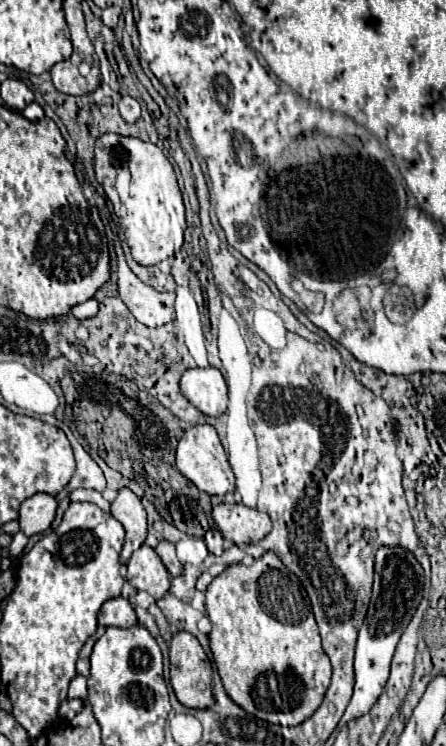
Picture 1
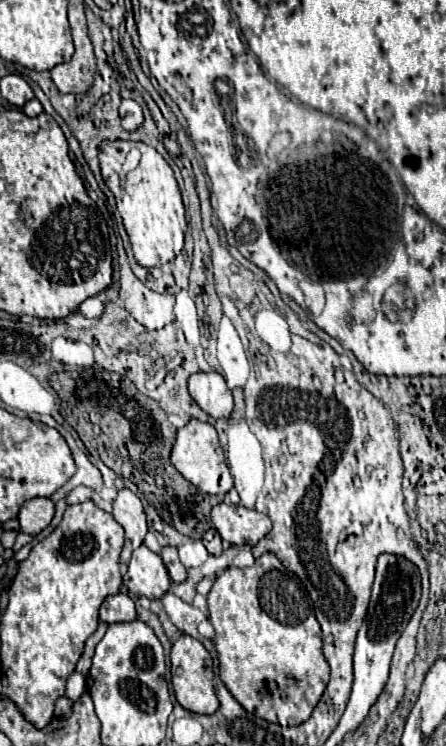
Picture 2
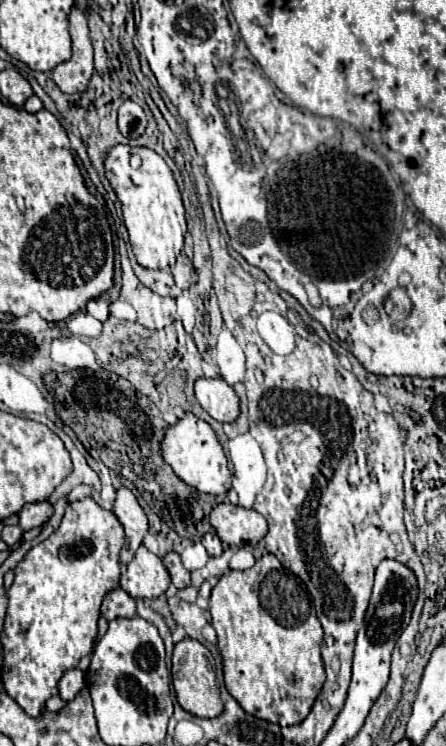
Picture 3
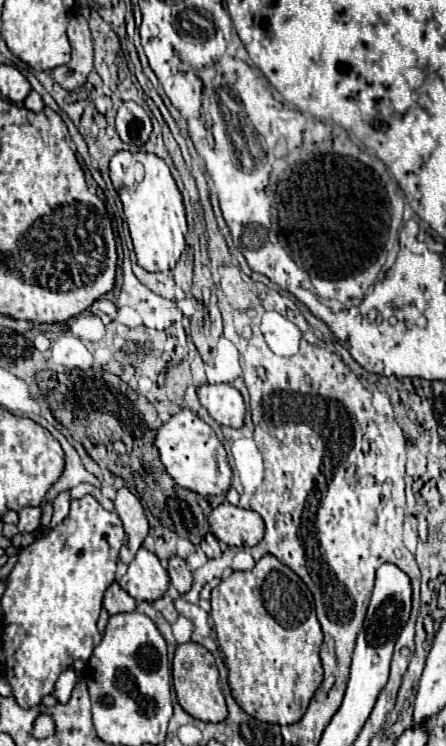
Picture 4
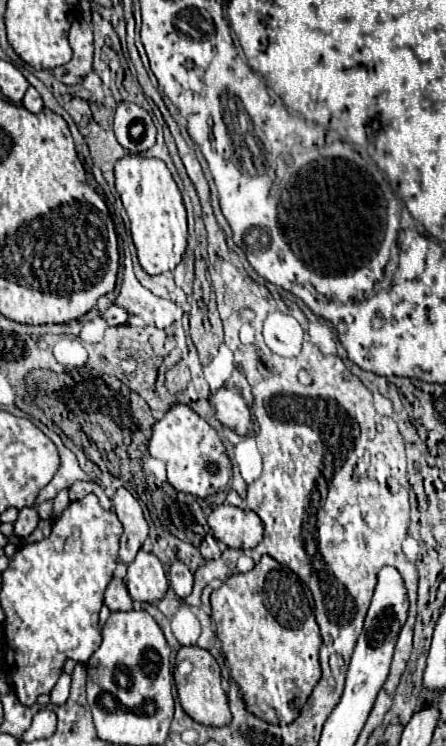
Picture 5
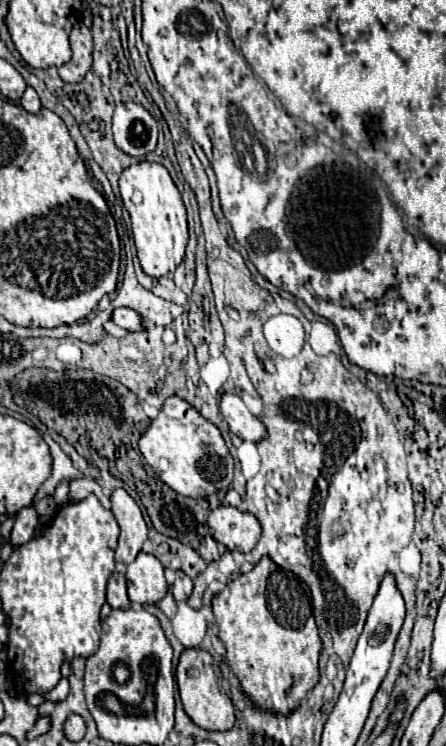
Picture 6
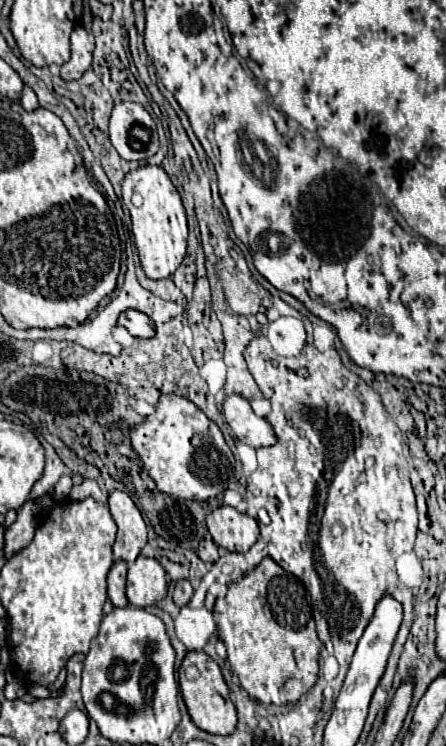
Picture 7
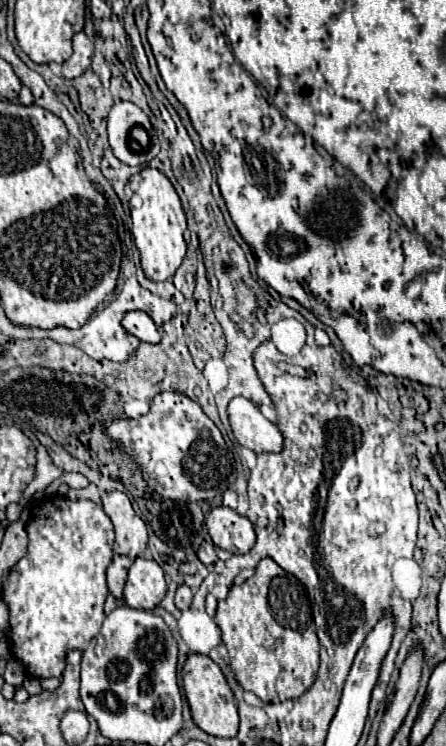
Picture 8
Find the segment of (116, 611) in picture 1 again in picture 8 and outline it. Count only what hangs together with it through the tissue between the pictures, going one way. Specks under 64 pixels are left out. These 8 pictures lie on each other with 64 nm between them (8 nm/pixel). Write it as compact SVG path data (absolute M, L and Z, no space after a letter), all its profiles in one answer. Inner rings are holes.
M114 556L112 564L106 570L108 588L120 604L122 604L122 588L124 588L124 582L126 582L126 572L128 572L130 564L132 564L132 560L128 556Z

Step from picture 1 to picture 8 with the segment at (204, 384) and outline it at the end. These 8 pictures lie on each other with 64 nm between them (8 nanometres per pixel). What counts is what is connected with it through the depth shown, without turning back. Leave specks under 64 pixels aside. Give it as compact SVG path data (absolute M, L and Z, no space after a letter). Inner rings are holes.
M236 396L228 404L228 418L232 434L238 444L250 448L256 454L264 452L282 452L284 436L276 424L266 420L260 408L242 396Z

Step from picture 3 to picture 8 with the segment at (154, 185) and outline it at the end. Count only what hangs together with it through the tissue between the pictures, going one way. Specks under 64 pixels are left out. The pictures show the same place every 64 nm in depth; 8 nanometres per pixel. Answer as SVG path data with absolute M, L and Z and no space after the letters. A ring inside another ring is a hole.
M144 168L136 176L132 176L126 184L126 196L130 202L130 214L134 224L132 234L140 250L142 270L148 280L164 282L174 276L187 251L183 236L187 229L187 220L180 198L172 182L156 168Z

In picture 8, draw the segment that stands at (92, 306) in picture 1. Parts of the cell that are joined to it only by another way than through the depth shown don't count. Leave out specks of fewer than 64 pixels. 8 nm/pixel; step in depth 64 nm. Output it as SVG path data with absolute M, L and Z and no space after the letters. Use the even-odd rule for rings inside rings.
M128 312L128 316L124 316L122 320L124 328L128 334L136 336L142 342L150 342L150 344L158 344L160 342L160 332L154 324L154 320L146 314L146 312Z

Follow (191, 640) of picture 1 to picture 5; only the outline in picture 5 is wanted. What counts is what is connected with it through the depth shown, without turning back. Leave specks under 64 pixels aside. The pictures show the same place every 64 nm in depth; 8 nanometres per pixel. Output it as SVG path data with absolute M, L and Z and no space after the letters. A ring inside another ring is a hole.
M182 646L176 656L176 668L180 662L188 660L192 664L192 670L188 674L180 674L180 670L174 670L174 680L178 688L178 700L184 708L184 712L204 726L228 726L232 722L232 712L228 706L226 692L220 686L220 666L212 658L212 654L198 646Z

